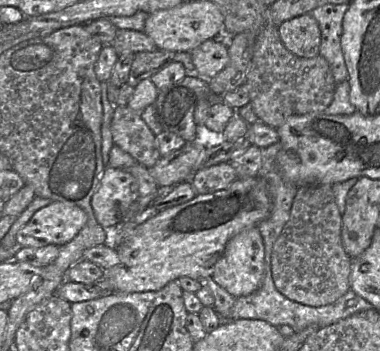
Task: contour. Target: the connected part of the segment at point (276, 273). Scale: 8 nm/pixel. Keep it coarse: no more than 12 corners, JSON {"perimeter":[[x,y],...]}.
{"perimeter":[[332,185],[297,188],[276,289],[311,307],[350,289]]}

